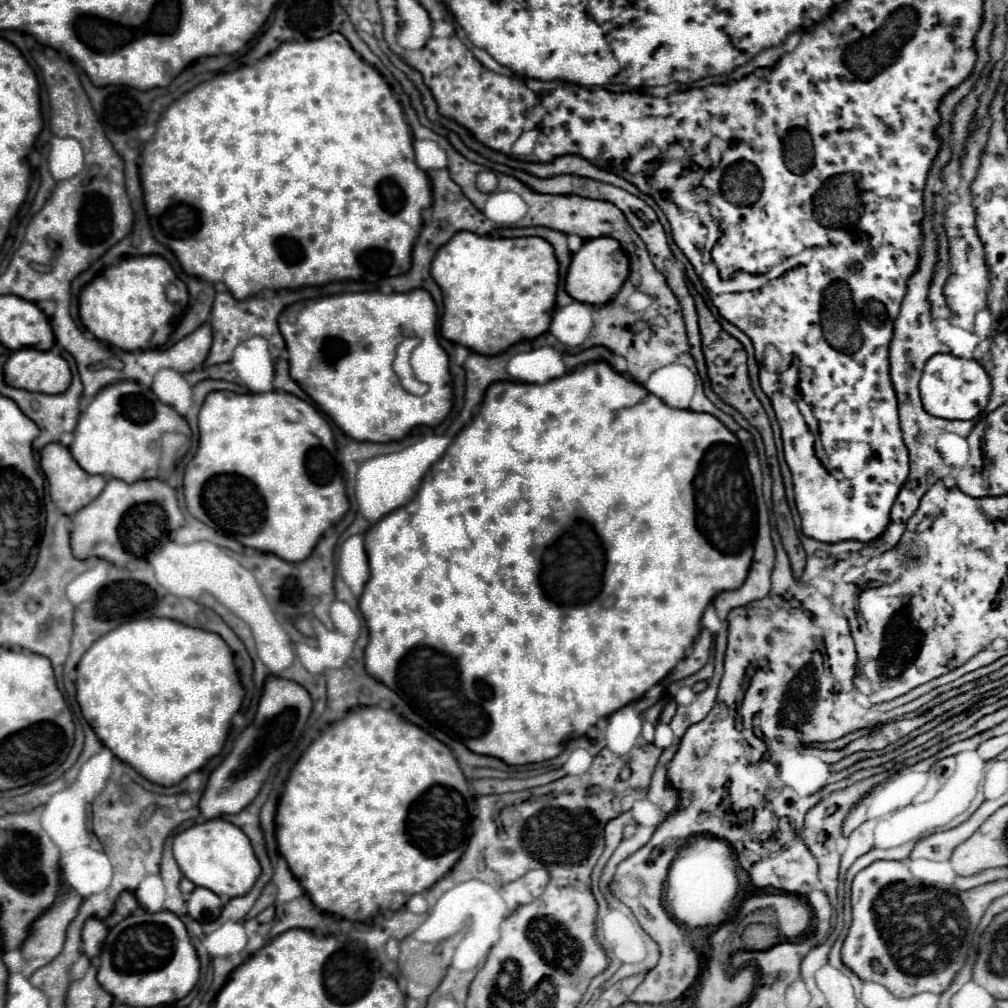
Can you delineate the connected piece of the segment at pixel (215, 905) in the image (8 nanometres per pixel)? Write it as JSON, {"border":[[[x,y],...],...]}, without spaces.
{"border":[[[195,888],[191,892],[191,898],[187,900],[189,916],[203,924],[217,920],[221,914],[221,906],[223,906],[221,898],[207,888]]]}

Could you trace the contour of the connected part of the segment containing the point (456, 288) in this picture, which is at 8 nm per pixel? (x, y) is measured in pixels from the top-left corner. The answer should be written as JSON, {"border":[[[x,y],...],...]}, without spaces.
{"border":[[[457,232],[449,244],[441,246],[431,262],[431,276],[443,292],[441,336],[483,356],[499,356],[517,342],[533,340],[547,332],[555,308],[559,266],[553,246],[537,236],[529,238],[489,238],[473,232]]]}

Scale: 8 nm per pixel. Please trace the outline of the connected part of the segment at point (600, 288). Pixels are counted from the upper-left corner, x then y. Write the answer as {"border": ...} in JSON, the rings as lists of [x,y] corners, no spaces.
{"border":[[[601,236],[595,240],[583,242],[581,250],[573,254],[573,260],[569,264],[567,278],[565,278],[565,292],[575,300],[581,300],[583,304],[603,306],[615,298],[615,294],[621,290],[627,276],[629,276],[629,260],[621,250],[619,242],[613,238]]]}

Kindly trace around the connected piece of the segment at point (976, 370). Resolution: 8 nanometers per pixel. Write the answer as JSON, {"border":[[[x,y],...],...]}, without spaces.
{"border":[[[939,353],[925,364],[920,380],[920,392],[923,392],[923,406],[929,414],[945,420],[973,420],[985,410],[989,402],[991,380],[977,360]]]}

